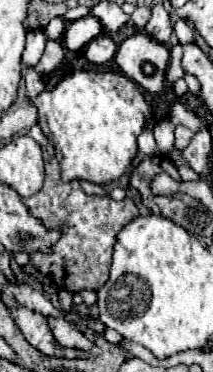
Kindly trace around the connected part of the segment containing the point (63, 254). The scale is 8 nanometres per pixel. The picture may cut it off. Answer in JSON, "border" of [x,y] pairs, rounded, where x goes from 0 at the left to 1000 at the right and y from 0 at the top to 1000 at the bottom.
{"border":[[[155,336],[136,347],[136,368],[155,368],[192,390],[230,470],[211,470],[202,508],[164,519],[155,530],[108,535],[108,546],[136,556],[146,578],[183,583],[211,599],[211,610],[277,610],[286,599],[315,605],[305,632],[286,637],[268,664],[249,664],[249,685],[146,685],[155,718],[221,734],[286,777],[315,777],[343,788],[380,777],[455,782],[512,750],[521,685],[549,653],[549,626],[596,599],[615,599],[653,578],[653,567],[606,530],[577,540],[540,540],[521,530],[427,530],[380,508],[371,487],[296,492],[277,438],[249,411],[249,390],[202,363],[183,336]]]}

